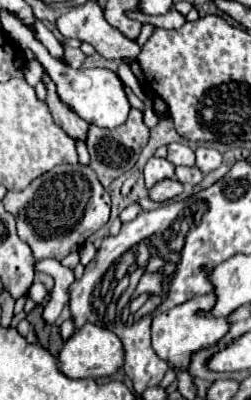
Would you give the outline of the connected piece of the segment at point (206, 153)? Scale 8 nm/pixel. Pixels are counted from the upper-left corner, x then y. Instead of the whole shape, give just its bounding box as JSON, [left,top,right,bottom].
[195,147,221,173]

